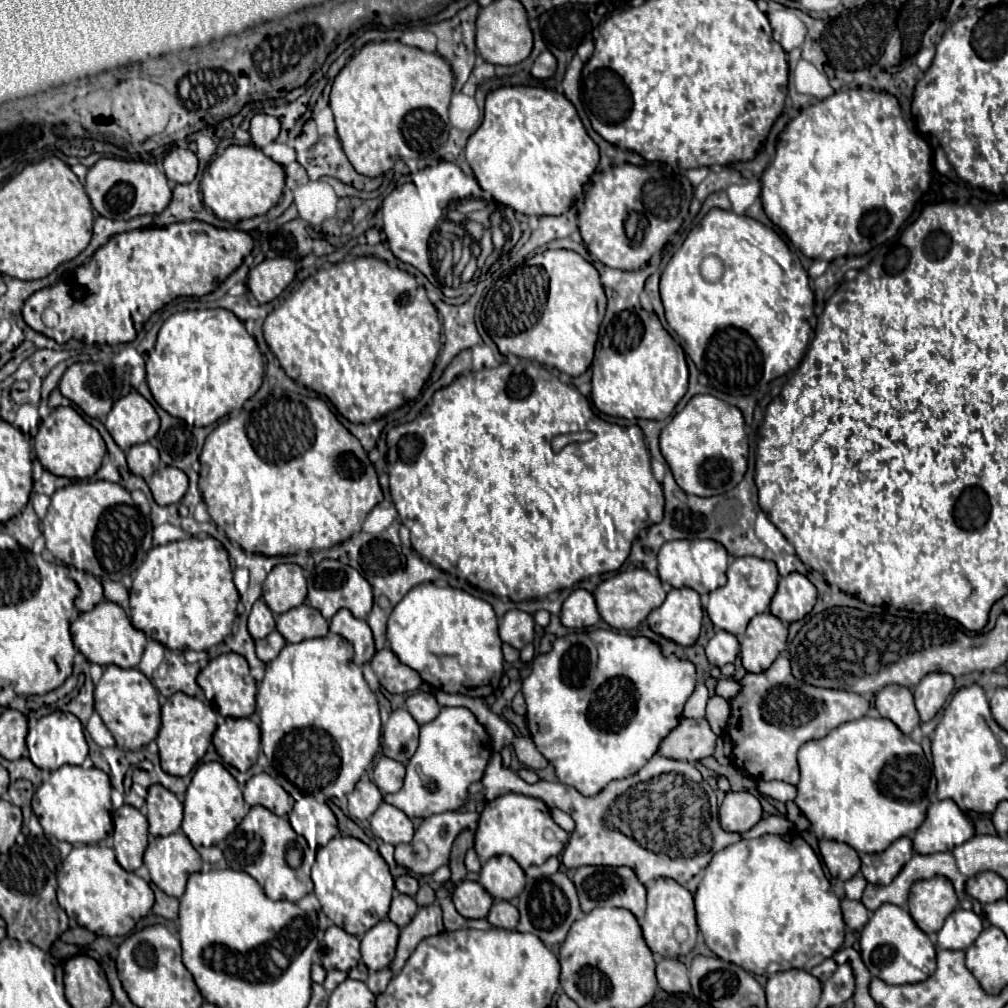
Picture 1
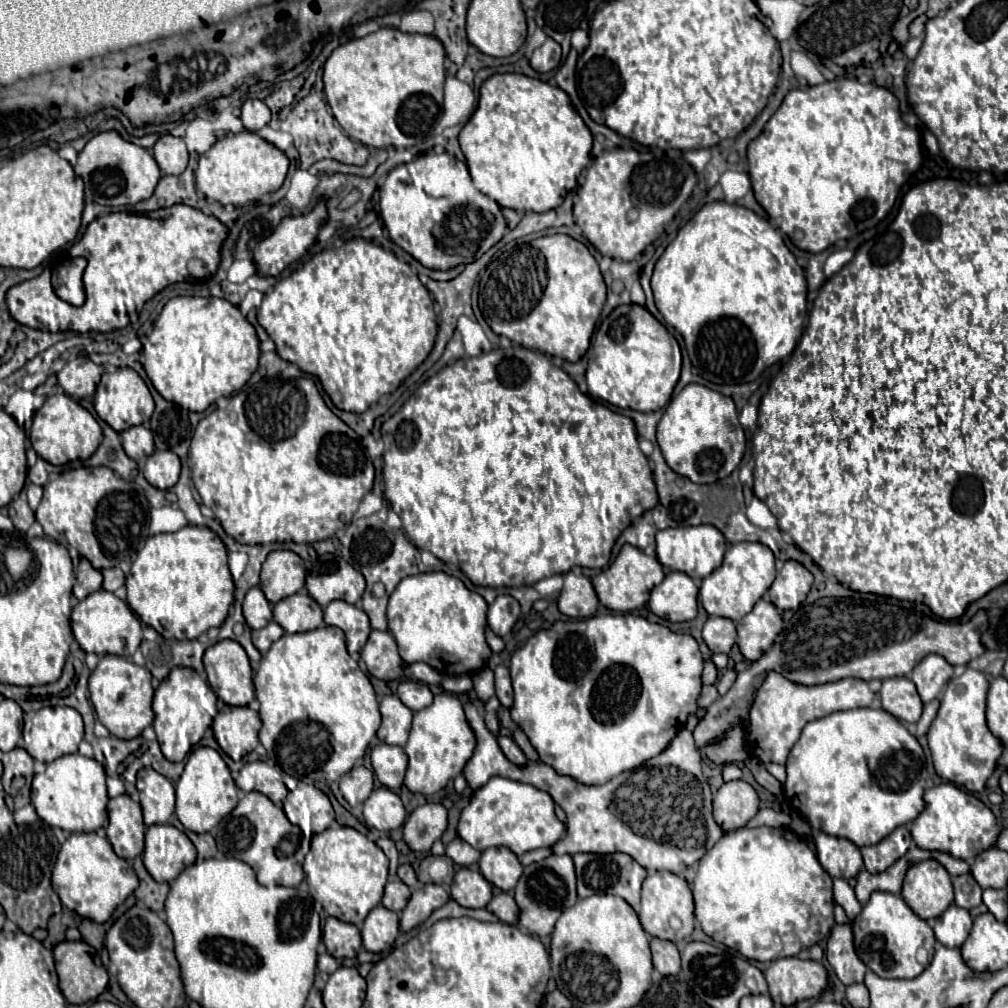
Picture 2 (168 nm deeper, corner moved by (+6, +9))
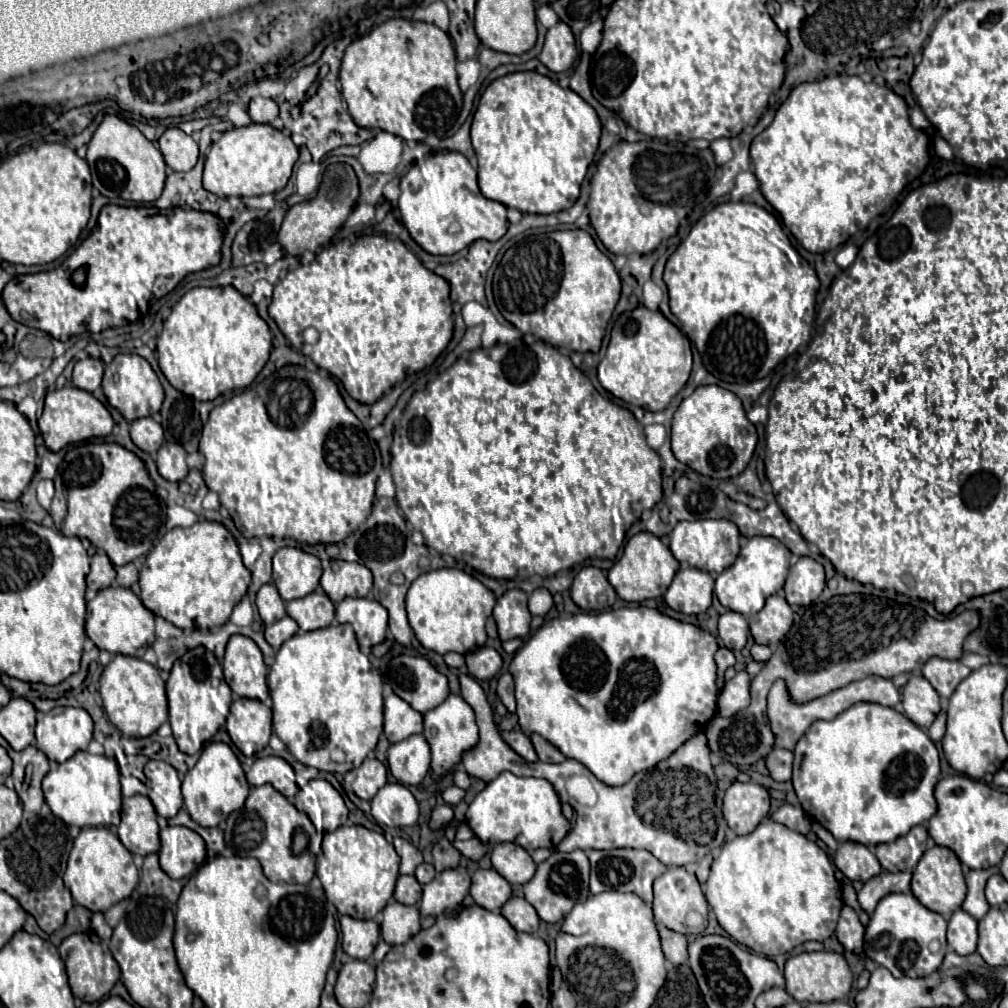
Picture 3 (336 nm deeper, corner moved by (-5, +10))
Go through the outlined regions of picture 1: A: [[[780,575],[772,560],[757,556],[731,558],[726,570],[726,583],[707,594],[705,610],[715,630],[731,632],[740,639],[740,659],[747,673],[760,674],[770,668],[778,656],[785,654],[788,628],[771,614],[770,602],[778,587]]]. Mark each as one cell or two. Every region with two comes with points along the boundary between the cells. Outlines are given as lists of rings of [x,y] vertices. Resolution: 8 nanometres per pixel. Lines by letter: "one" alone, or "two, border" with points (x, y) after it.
A: two, border (768, 610), (758, 613), (747, 624), (739, 638)

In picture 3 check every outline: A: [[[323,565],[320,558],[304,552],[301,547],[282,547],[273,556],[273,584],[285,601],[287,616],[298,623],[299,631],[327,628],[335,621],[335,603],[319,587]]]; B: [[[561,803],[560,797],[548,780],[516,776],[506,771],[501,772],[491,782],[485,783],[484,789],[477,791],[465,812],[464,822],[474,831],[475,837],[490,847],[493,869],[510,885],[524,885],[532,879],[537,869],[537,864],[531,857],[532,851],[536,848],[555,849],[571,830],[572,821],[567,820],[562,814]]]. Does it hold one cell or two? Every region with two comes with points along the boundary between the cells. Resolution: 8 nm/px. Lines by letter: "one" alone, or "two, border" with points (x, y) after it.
A: two, border (319, 588), (301, 597), (285, 601)
B: two, border (490, 848), (495, 843), (510, 841), (521, 845), (530, 853)

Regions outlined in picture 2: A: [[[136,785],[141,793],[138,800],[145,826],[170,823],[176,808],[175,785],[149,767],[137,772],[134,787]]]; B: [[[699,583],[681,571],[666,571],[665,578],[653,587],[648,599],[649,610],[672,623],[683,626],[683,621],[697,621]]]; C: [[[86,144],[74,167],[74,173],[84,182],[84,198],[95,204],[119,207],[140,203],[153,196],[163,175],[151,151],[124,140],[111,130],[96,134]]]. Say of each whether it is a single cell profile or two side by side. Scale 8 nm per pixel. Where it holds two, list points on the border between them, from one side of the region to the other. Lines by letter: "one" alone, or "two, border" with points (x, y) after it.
A: one
B: one
C: one

